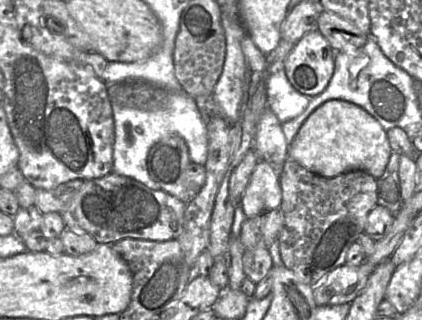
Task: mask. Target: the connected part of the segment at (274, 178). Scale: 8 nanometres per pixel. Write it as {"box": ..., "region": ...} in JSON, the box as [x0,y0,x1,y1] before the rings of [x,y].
{"box":[240,160,282,218],"region":[[[260,160],[245,188],[240,200],[247,218],[259,216],[265,212],[279,209],[282,190],[279,171],[271,163]]]}

